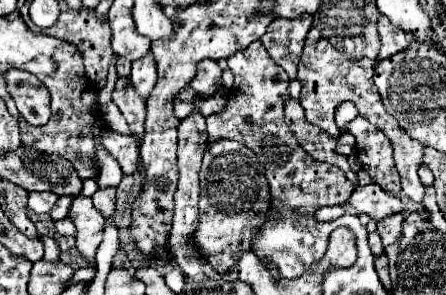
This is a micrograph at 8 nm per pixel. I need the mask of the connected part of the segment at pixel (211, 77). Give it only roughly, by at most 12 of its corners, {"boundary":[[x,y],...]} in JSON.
{"boundary":[[212,59],[198,65],[190,87],[202,97],[222,87],[222,69]]}

